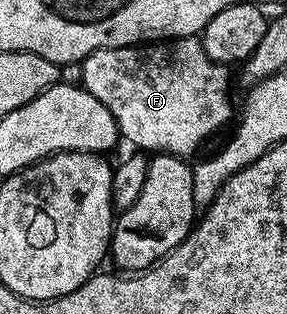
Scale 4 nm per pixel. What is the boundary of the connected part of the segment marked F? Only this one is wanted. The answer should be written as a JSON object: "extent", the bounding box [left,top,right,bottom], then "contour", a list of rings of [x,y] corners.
{"extent":[82,38,231,157],"contour":[[[198,38],[172,39],[159,41],[154,45],[136,45],[134,47],[102,47],[89,53],[82,60],[82,87],[113,117],[119,126],[120,136],[132,143],[132,148],[143,153],[162,153],[191,157],[191,154],[210,137],[219,131],[231,119],[231,79],[227,76],[228,68],[213,61],[205,53]]]}

